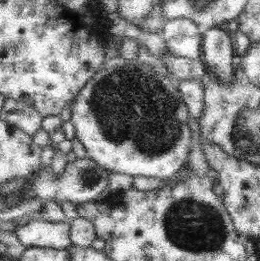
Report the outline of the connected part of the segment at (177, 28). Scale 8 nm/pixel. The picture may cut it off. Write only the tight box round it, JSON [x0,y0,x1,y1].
[164,19,202,58]

